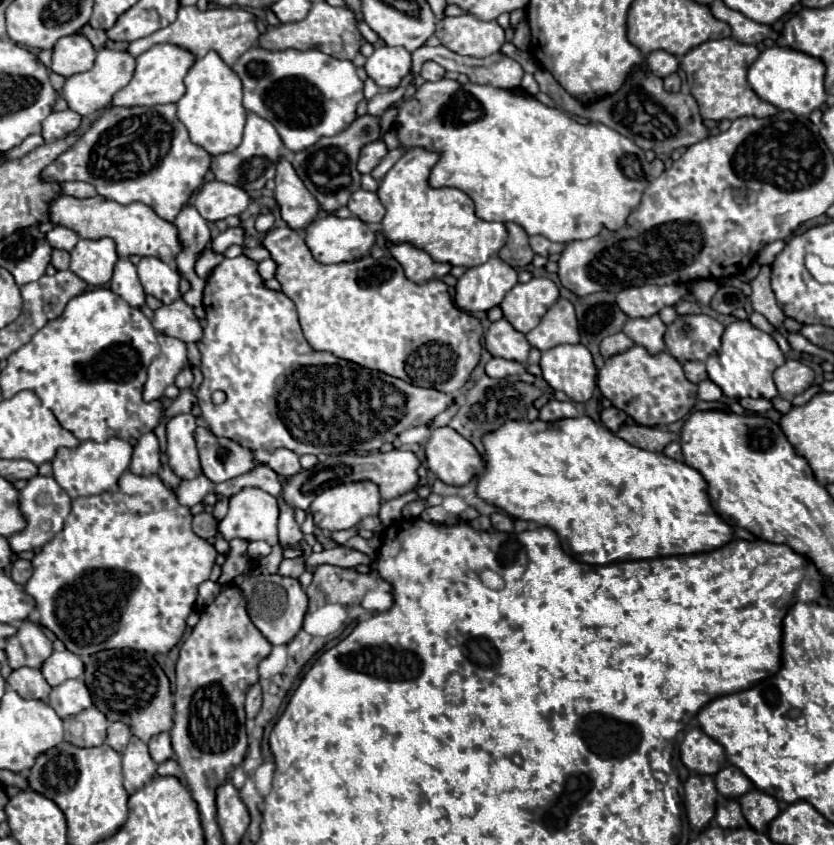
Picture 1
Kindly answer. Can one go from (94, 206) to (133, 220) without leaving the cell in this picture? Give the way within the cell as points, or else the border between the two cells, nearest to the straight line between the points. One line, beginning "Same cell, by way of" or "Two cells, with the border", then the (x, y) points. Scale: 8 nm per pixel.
Same cell, by way of (118, 213)

